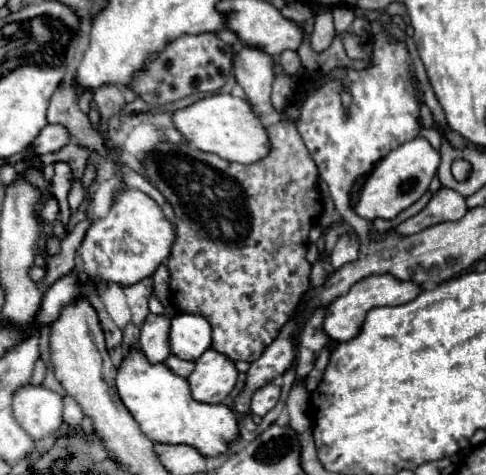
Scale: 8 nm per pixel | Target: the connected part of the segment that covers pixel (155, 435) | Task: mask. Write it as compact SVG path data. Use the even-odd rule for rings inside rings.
M132 349L130 355L122 361L116 377L116 387L122 403L138 421L144 435L156 443L190 445L200 451L200 455L214 459L232 451L240 441L238 421L230 407L194 401L184 377L174 375L162 363L148 363L148 359L144 359L142 351L138 349Z

